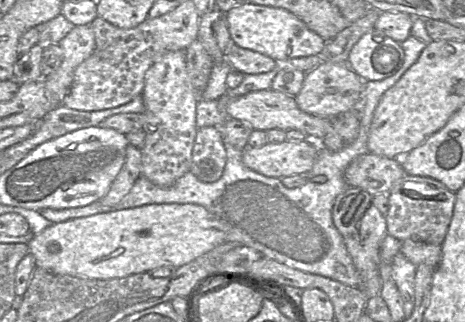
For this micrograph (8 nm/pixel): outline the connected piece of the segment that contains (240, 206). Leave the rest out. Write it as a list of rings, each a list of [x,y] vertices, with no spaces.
[[[409,35],[401,46],[405,58],[397,73],[383,80],[365,82],[364,94],[360,99],[359,132],[355,140],[339,151],[331,151],[318,144],[313,167],[303,175],[305,183],[301,187],[287,188],[280,179],[267,177],[249,169],[242,162],[243,150],[224,143],[226,164],[222,176],[216,182],[202,182],[191,172],[187,172],[173,185],[160,187],[146,177],[140,176],[130,192],[115,208],[105,207],[97,201],[94,203],[98,209],[88,211],[92,211],[95,215],[148,204],[197,204],[221,221],[226,242],[251,247],[261,252],[263,257],[288,267],[324,276],[362,290],[361,277],[348,253],[342,235],[333,224],[332,207],[335,198],[349,187],[344,180],[347,166],[356,157],[369,152],[367,147],[369,129],[382,95],[417,61],[427,44]]]

